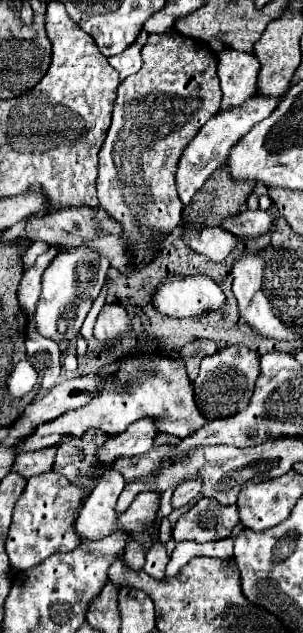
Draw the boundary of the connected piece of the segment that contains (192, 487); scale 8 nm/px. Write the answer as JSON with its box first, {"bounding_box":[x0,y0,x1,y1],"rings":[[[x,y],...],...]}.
{"bounding_box":[170,481,200,509],"rings":[[[188,481],[184,485],[178,485],[170,503],[172,503],[172,509],[180,509],[184,505],[188,505],[194,497],[198,497],[200,493],[200,483],[198,481]]]}

